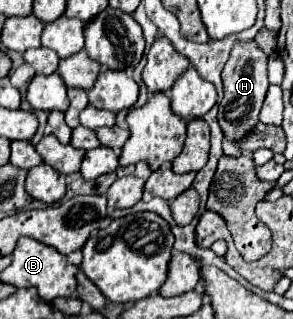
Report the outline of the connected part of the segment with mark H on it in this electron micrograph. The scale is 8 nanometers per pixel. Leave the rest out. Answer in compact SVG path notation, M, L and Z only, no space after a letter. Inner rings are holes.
M238 43L234 45L230 59L222 71L222 83L224 83L224 97L218 105L218 125L224 131L224 137L238 143L254 129L258 123L258 113L262 109L266 91L268 91L268 75L266 75L266 63L268 57L264 51L254 43Z

